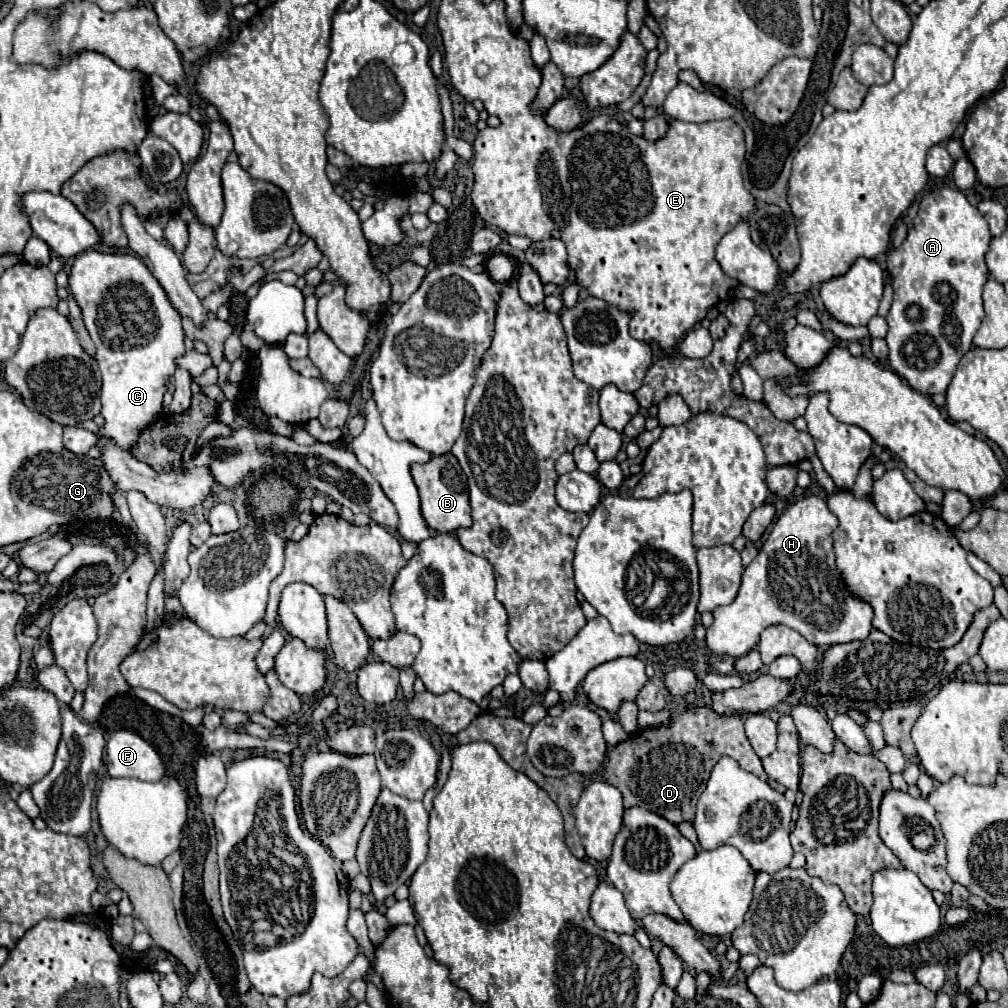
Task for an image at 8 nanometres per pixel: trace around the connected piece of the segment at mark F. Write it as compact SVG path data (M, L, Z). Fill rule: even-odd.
M118 730L106 744L106 770L112 778L138 778L158 782L164 776L164 764L158 752L136 732Z

